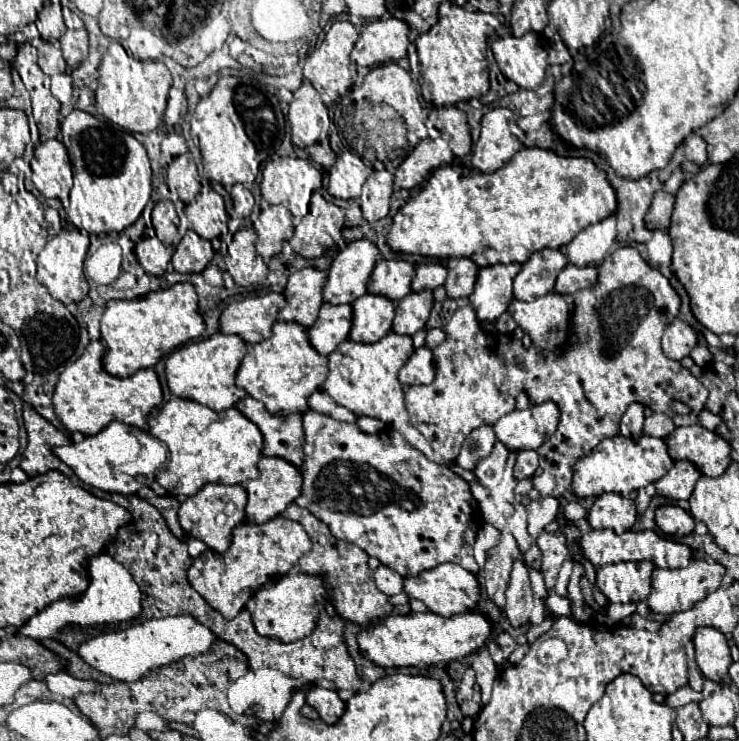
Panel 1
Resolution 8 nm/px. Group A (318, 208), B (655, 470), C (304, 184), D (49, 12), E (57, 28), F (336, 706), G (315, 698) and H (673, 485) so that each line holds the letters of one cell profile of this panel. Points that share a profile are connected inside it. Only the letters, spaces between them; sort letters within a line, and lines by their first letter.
A
B
C
D E
F G
H

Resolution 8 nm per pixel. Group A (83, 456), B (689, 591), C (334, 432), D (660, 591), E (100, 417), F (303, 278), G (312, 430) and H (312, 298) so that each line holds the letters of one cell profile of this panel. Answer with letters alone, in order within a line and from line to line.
A
B D
C G
E
F H

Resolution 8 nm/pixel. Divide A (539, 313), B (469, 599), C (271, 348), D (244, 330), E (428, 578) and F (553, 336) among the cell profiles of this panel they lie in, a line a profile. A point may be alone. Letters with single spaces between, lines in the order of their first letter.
A F
B E
C
D

